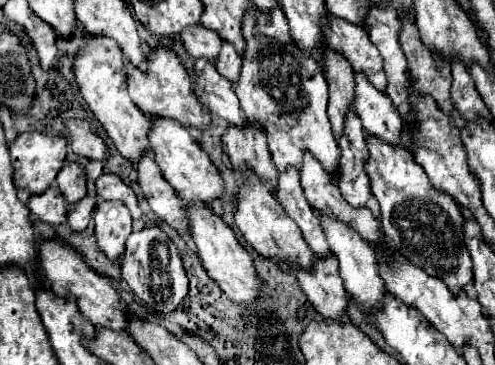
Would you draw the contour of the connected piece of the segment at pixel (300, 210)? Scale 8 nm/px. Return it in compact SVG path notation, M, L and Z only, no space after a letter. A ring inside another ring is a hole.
M291 166L291 170L279 174L279 190L277 190L275 198L279 200L283 210L287 210L287 214L291 214L291 218L299 224L309 248L319 258L327 258L331 254L331 248L325 240L317 214L313 212L311 204L307 202L307 198L303 194L299 172L293 166Z

